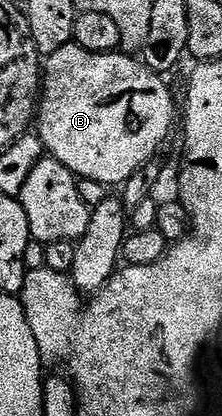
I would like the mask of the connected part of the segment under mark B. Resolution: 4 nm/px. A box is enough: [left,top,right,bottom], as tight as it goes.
[35,42,179,185]

